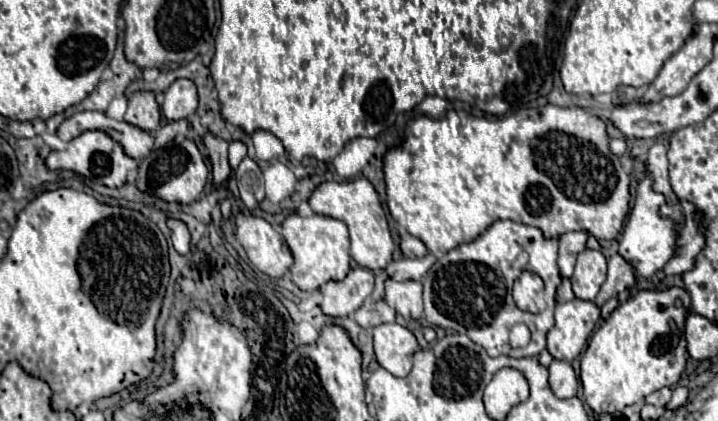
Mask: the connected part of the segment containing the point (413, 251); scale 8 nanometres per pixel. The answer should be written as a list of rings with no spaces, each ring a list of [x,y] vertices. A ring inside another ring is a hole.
[[[404,235],[404,237],[400,239],[400,249],[402,249],[402,253],[404,253],[406,257],[424,257],[424,255],[428,253],[426,245],[424,245],[420,239],[412,237],[412,235]]]

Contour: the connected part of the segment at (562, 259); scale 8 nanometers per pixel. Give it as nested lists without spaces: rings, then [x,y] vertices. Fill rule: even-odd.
[[[572,231],[572,233],[564,233],[558,239],[558,269],[562,273],[562,277],[572,277],[574,271],[574,263],[576,263],[576,255],[580,251],[584,251],[584,243],[586,243],[588,233],[584,231]]]

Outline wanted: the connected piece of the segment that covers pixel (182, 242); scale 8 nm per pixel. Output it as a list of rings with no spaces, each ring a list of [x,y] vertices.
[[[170,219],[168,227],[171,230],[171,241],[175,250],[182,255],[188,253],[190,250],[190,233],[188,233],[186,225],[178,219]]]

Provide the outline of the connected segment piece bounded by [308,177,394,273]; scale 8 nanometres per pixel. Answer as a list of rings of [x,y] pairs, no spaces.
[[[354,179],[354,181],[342,181],[342,183],[322,183],[310,197],[310,207],[318,215],[326,215],[338,221],[344,221],[350,231],[350,255],[352,259],[372,273],[380,273],[386,269],[386,265],[392,261],[394,253],[394,241],[388,229],[386,213],[380,205],[378,193],[374,191],[372,183],[368,179]]]

